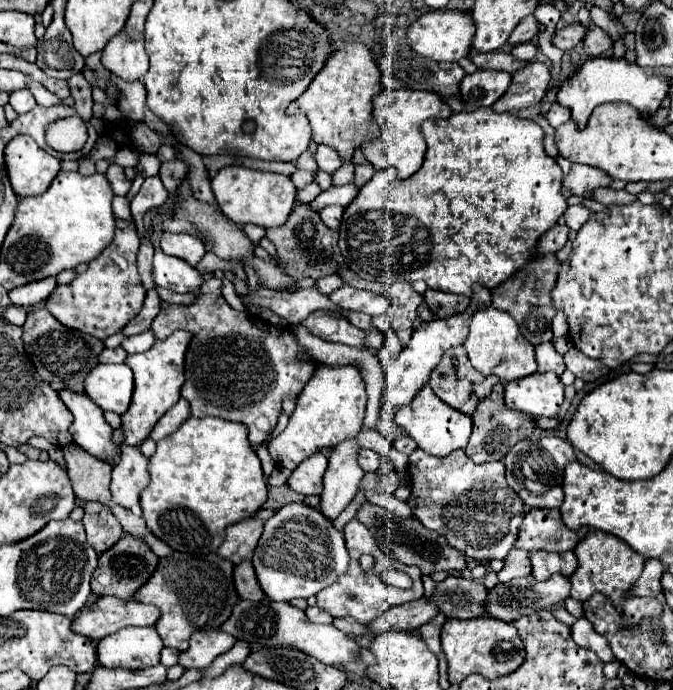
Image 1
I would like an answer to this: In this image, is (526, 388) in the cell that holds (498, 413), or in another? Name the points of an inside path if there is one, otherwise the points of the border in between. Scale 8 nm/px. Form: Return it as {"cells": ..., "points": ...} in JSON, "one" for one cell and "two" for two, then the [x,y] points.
{"cells":"two","points":[[504,384],[505,405],[509,409],[515,411],[523,411],[523,413],[527,413],[527,415],[536,418]]}

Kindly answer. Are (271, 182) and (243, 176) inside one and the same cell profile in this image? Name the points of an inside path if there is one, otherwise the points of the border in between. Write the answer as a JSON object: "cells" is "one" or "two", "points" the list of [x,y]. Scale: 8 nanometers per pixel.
{"cells":"one","points":[[259,178]]}

